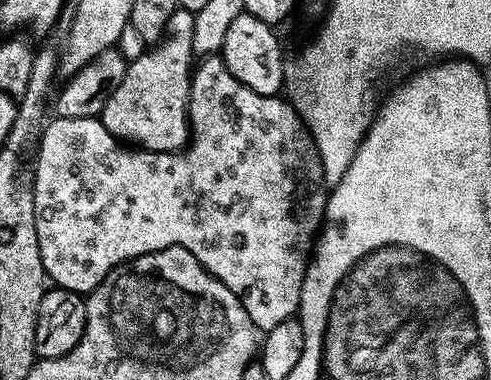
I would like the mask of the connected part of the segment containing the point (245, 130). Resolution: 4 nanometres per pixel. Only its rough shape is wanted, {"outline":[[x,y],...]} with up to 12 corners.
{"outline":[[200,59],[178,152],[46,121],[52,285],[184,248],[255,327],[299,311],[327,211],[286,99]]}

